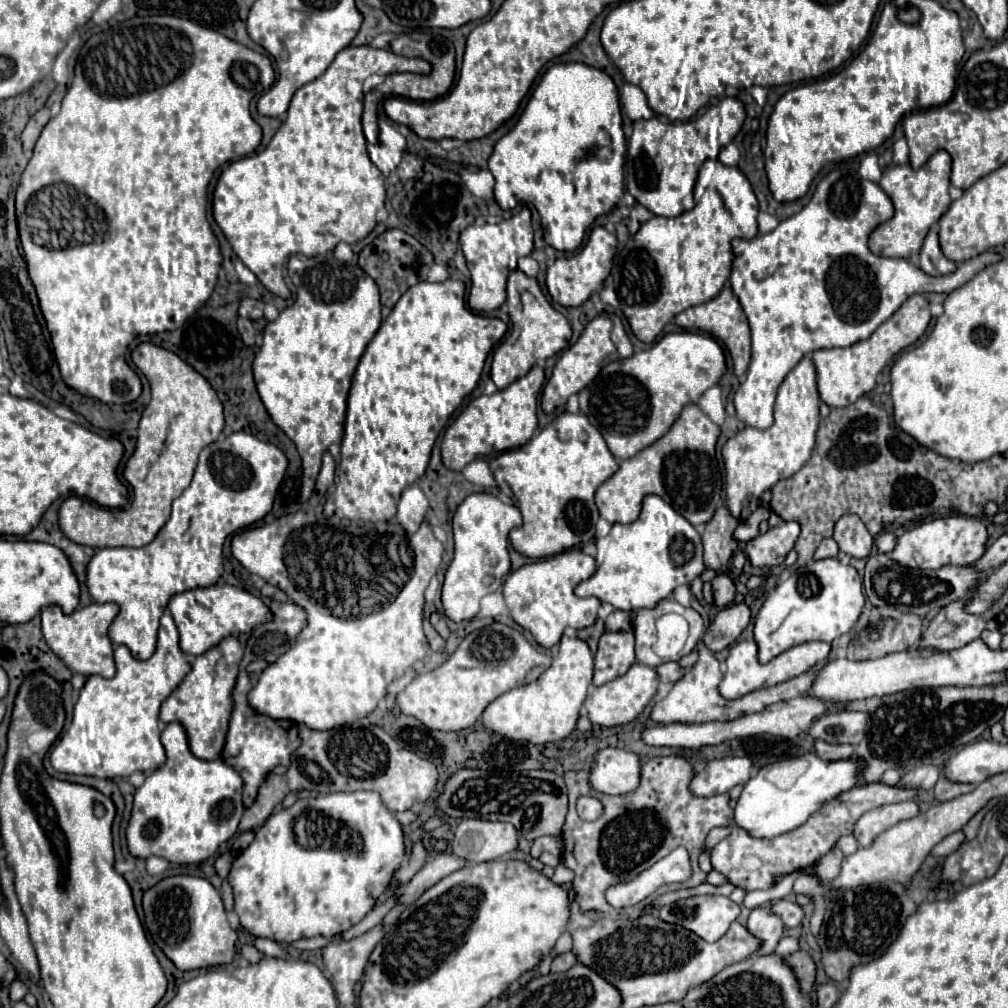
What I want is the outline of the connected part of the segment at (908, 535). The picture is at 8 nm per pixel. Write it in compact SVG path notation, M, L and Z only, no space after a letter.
M945 516L935 518L929 522L917 525L906 531L899 537L895 550L891 552L891 558L895 562L901 562L901 566L909 568L937 568L945 564L965 564L965 562L977 562L985 554L985 542L987 542L987 526L979 518L971 516Z

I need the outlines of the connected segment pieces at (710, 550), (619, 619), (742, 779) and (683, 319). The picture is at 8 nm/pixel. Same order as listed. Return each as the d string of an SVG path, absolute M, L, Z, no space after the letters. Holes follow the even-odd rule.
M721 506L713 514L713 518L705 524L705 530L703 530L705 568L719 570L719 568L727 566L727 562L731 560L731 556L737 548L737 540L733 538L733 532L737 526L739 526L739 520L733 518L729 514L729 510L725 510L725 506ZM707 530L709 530L709 534L707 534Z
M615 610L605 620L609 630L631 630L633 628L631 622L633 622L633 616L629 612L623 612L623 610Z
M749 758L709 760L703 770L693 774L689 790L701 798L725 794L733 786L745 784L751 778L751 766Z
M727 282L721 290L721 294L705 304L699 304L699 306L691 306L687 310L683 310L681 314L677 314L675 322L685 328L685 330L701 330L701 332L707 332L715 338L719 338L729 356L731 356L731 362L733 362L733 372L737 378L741 378L747 368L749 368L749 360L751 360L751 334L749 334L749 324L747 324L747 316L739 304L739 300L735 298L733 290L731 290L731 284Z

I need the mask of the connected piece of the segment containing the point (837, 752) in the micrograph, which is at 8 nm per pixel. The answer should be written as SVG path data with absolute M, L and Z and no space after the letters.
M815 742L817 756L823 760L849 760L853 758L853 746L849 744L827 744L827 742Z

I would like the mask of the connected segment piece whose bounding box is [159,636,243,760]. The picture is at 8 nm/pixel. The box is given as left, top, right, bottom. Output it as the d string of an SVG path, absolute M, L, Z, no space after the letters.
M227 636L217 646L209 648L205 654L199 654L191 664L191 672L161 704L161 712L159 712L161 722L177 720L185 728L189 738L189 748L197 758L215 760L223 750L225 730L229 724L229 714L233 710L233 700L229 698L229 694L237 678L241 650L243 646L239 644L239 640L235 636Z

